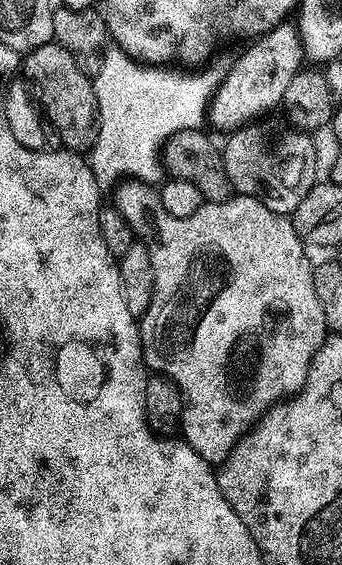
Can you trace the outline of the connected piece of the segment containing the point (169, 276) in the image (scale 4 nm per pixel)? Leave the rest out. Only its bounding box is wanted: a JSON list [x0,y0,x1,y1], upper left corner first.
[114,178,326,466]

